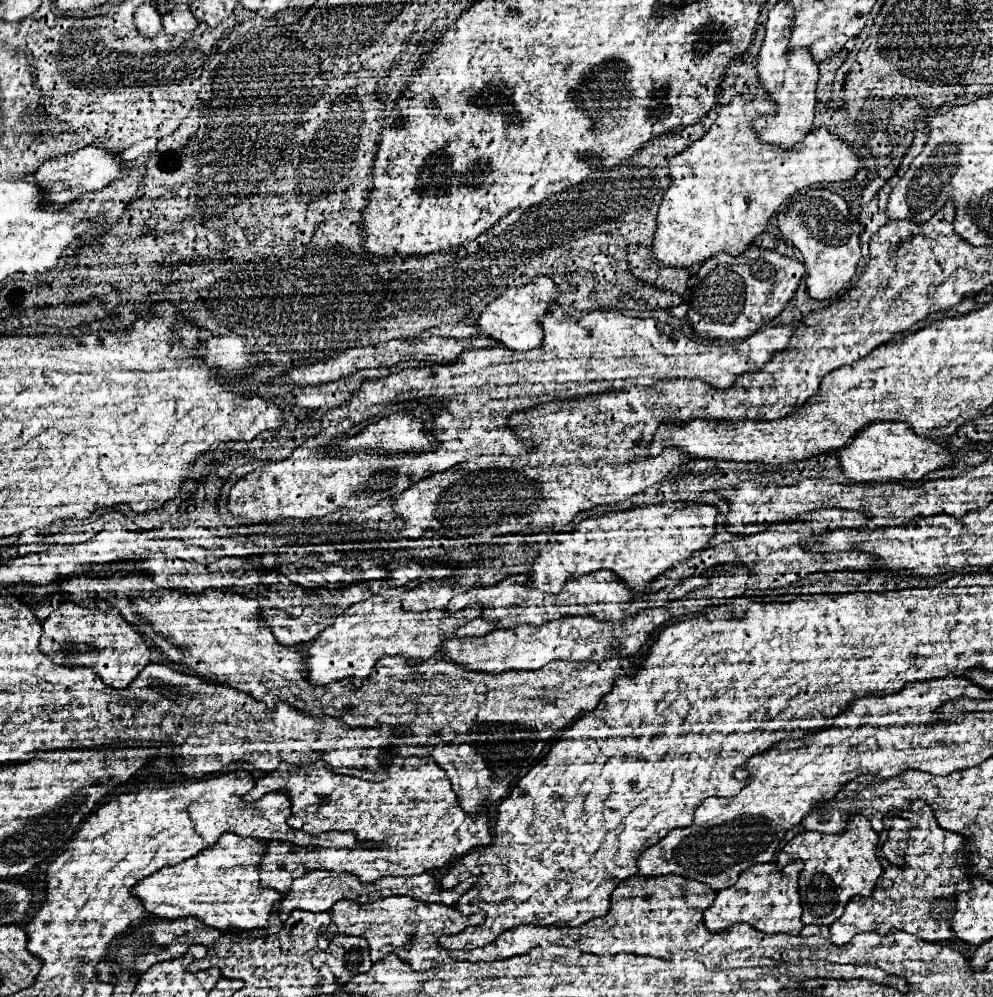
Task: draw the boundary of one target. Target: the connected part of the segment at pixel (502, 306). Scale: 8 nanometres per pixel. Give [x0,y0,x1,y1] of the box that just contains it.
[478,276,558,350]

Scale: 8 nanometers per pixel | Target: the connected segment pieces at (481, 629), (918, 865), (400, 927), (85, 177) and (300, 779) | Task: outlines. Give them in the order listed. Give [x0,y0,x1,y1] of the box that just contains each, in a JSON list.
[[469,617,496,636],[830,802,971,944],[325,896,482,970],[34,146,126,204],[244,756,492,894]]

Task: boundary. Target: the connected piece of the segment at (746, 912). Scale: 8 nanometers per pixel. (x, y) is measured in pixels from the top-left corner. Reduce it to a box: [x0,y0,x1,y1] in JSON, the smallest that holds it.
[704,862,802,936]

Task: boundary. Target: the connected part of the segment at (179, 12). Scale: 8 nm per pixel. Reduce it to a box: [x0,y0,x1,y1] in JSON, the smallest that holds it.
[162,6,198,34]

